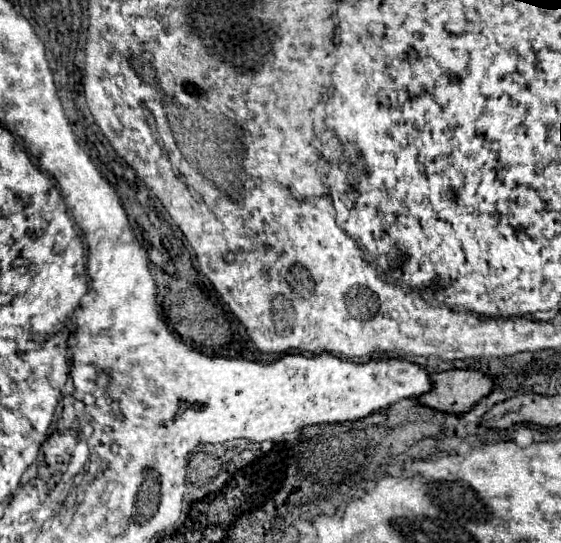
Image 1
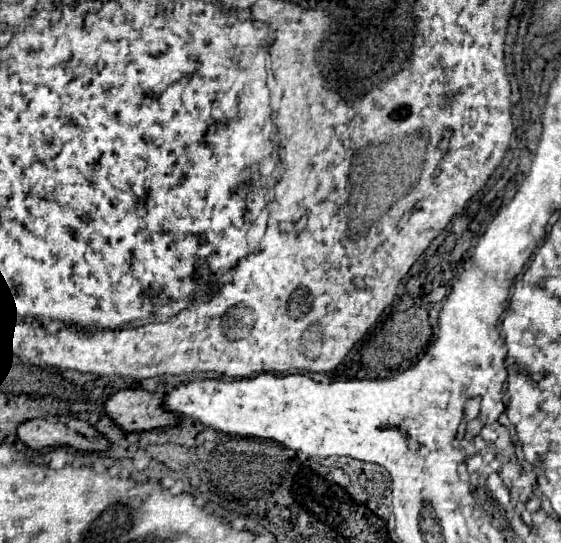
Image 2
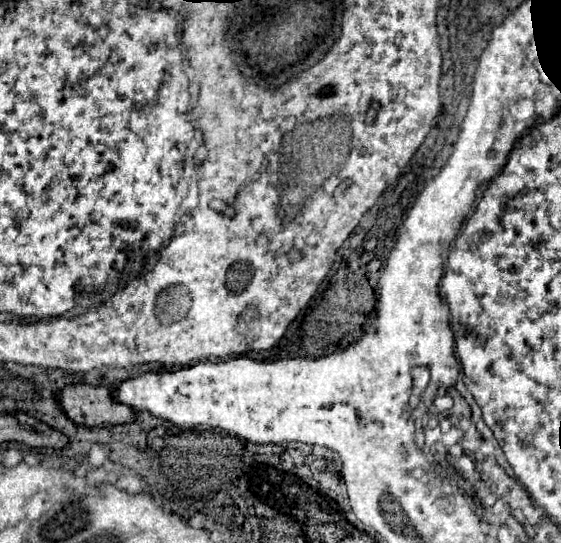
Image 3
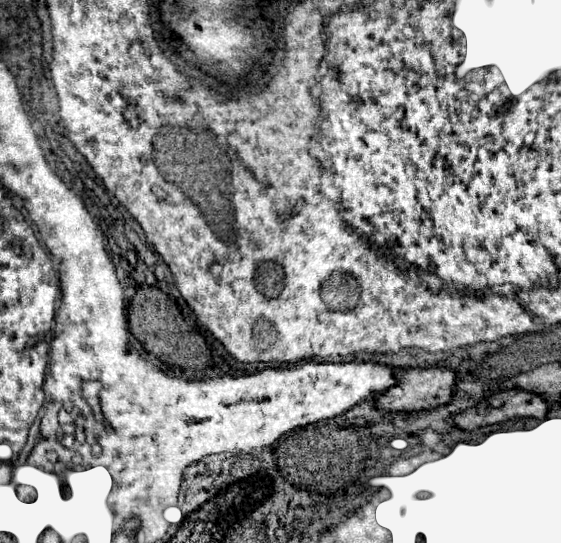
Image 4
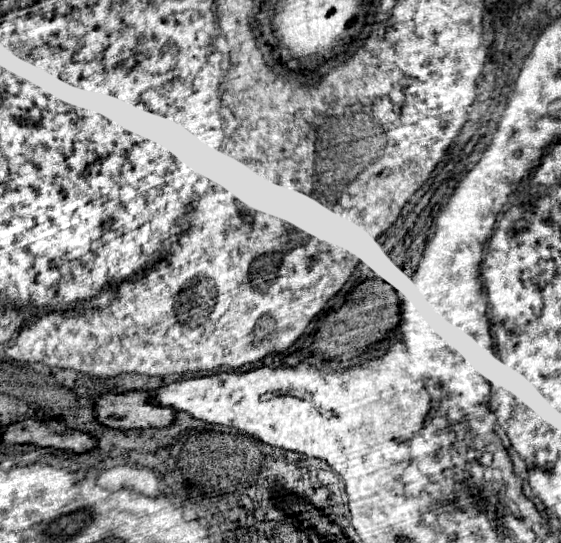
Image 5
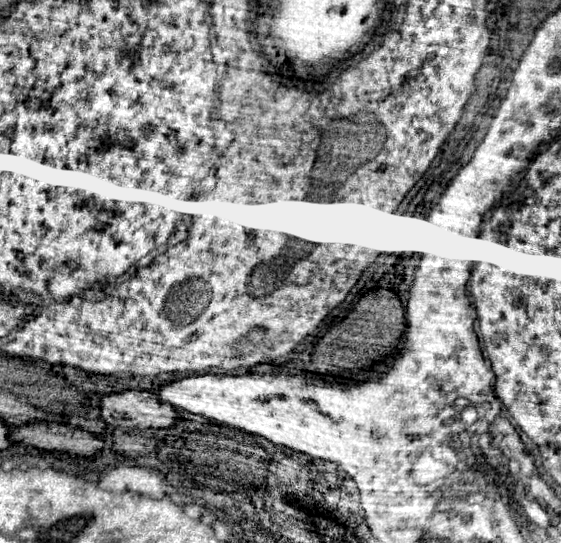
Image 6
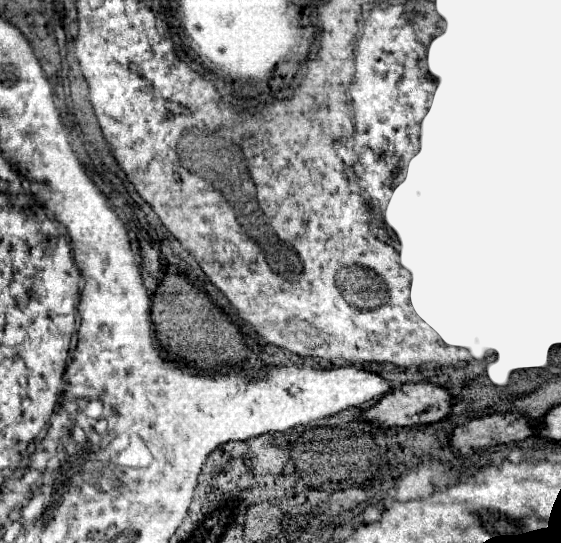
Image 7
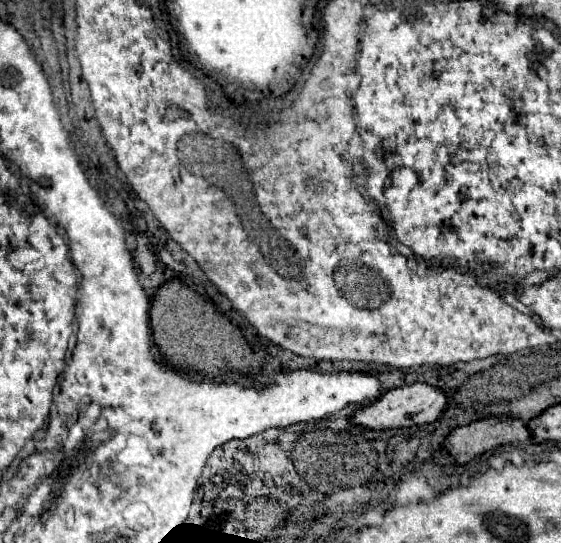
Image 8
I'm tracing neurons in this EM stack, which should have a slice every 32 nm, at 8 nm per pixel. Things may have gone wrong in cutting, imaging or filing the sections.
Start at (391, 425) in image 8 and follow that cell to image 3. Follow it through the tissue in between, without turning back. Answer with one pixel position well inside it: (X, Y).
(93, 406)

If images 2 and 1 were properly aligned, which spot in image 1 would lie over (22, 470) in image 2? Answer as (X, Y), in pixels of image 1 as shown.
(559, 449)

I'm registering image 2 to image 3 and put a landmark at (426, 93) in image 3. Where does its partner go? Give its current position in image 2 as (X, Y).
(498, 121)

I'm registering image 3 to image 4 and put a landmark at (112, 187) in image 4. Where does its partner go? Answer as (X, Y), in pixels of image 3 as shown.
(390, 180)

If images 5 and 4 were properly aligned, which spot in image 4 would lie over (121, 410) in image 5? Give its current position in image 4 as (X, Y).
(421, 390)

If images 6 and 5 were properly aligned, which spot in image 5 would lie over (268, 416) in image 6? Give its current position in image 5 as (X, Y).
(267, 414)

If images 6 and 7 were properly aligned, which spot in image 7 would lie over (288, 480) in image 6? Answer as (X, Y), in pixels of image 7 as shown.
(270, 467)

